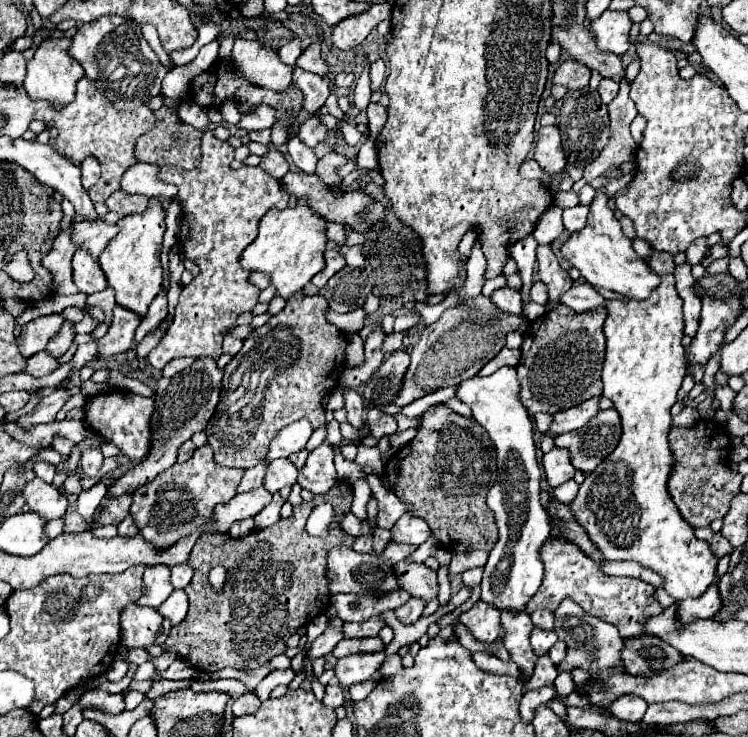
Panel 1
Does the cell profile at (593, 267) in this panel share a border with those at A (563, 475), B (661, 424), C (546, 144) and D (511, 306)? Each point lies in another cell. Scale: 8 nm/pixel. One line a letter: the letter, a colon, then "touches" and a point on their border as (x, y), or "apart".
A: apart
B: touches (655, 286)
C: apart
D: apart

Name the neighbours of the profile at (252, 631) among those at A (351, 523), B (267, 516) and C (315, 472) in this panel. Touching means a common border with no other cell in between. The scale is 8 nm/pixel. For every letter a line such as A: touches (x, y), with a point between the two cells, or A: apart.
A: touches (342, 529)
B: touches (268, 526)
C: touches (328, 489)

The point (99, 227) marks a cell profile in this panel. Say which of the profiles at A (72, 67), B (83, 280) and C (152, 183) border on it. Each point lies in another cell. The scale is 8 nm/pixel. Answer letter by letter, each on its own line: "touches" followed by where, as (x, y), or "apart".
A: apart
B: touches (88, 252)
C: apart

